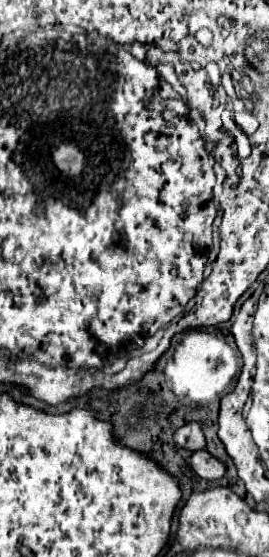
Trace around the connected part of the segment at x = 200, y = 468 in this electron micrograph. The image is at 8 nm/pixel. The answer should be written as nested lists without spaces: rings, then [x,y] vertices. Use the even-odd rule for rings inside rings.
[[[200,449],[194,451],[192,457],[192,469],[202,477],[202,479],[222,479],[226,475],[226,463],[222,463],[220,459],[212,457],[208,451]]]

